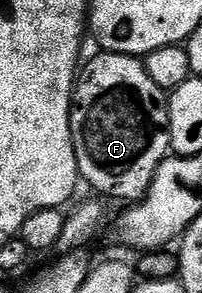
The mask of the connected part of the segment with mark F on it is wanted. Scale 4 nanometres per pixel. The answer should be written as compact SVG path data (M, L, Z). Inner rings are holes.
M98 52L77 75L70 108L70 131L81 181L110 198L119 198L122 204L137 204L145 198L156 168L171 153L170 99L167 91L162 90L160 84L155 84L152 76L148 76L141 57Z

